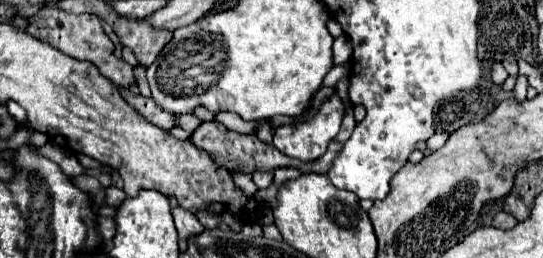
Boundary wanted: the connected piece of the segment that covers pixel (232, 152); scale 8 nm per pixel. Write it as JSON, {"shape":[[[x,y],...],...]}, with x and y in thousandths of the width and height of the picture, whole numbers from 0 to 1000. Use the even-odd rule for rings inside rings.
{"shape":[[[374,473],[352,527],[352,550],[378,581],[403,643],[425,659],[425,667],[470,667],[470,659],[506,659],[506,651],[517,651],[517,643],[551,643],[551,651],[562,651],[562,636],[547,628],[547,620],[536,620],[529,605],[521,605],[517,589],[506,589],[503,566],[495,558],[484,558],[470,519],[440,519],[440,512],[425,512],[418,504],[411,481],[403,473]]]}

